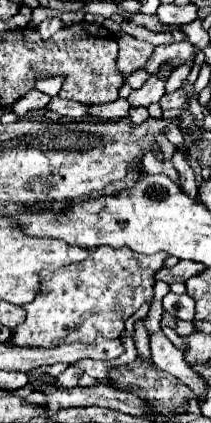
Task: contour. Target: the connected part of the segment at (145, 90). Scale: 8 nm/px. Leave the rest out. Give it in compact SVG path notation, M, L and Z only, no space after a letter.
M161 66L159 68L159 76L149 76L147 84L139 90L133 90L131 96L127 98L131 106L149 106L153 102L159 102L159 98L165 94L165 82L167 82L167 76L171 74L171 66Z

